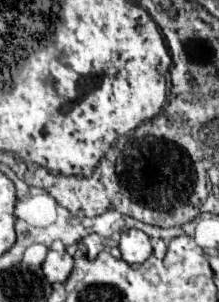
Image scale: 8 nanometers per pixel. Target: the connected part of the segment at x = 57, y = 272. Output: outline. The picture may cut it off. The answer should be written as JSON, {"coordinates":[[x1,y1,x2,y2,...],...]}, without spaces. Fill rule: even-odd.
{"coordinates":[[50,249,48,257,42,265,42,271,44,271,44,277,48,283,62,283,68,279,72,267,74,267,74,259,66,251,58,253,58,251]]}

